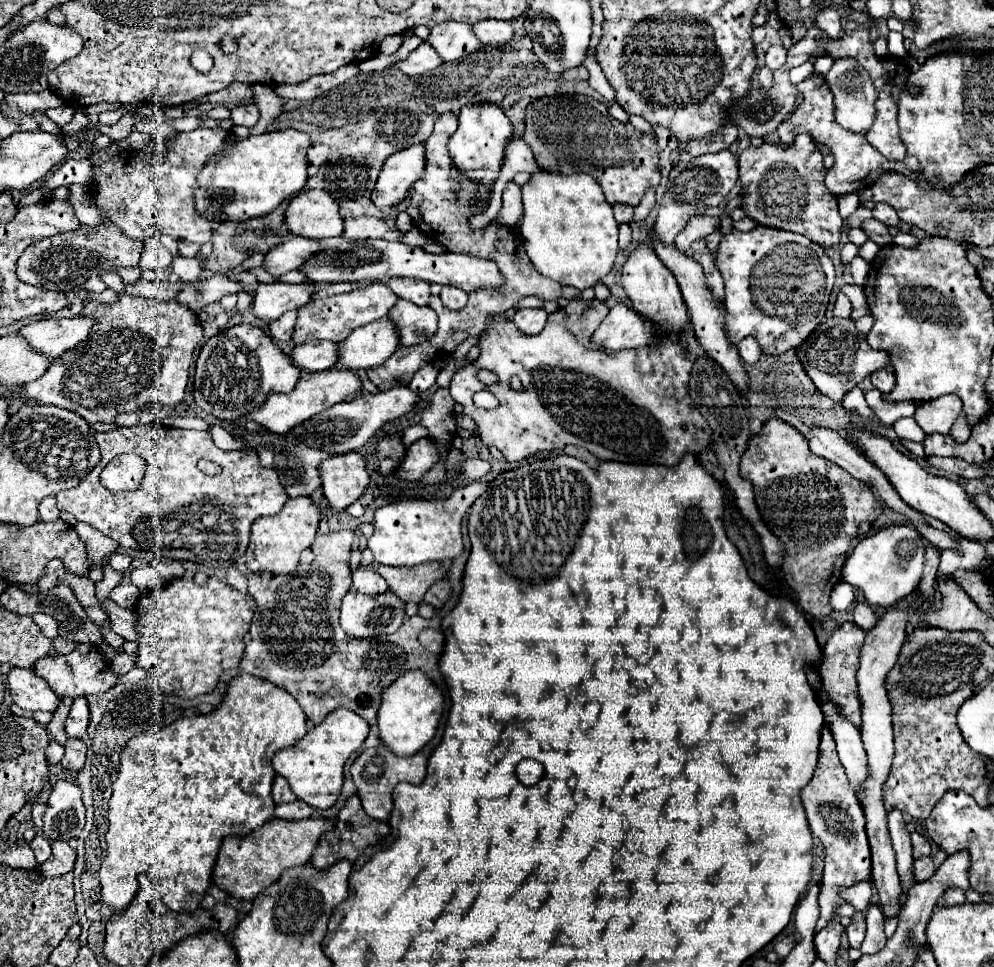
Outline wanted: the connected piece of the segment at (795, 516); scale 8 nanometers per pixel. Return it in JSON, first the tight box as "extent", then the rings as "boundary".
{"extent":[740,418,882,618],"boundary":[[[778,418],[768,420],[762,432],[750,438],[748,450],[740,462],[740,476],[750,480],[754,486],[754,498],[764,524],[784,544],[782,574],[786,584],[798,596],[802,610],[814,618],[830,616],[830,592],[842,580],[842,566],[848,558],[848,552],[852,552],[858,538],[870,532],[872,522],[882,514],[882,506],[876,500],[872,488],[860,480],[854,480],[840,466],[812,454],[808,440],[788,422]]]}

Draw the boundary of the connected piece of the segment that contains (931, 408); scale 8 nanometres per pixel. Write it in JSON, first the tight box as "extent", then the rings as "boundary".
{"extent":[914,396,962,435],"boundary":[[[940,396],[932,402],[925,402],[916,408],[914,420],[926,435],[933,433],[949,434],[962,410],[962,402],[958,396]]]}

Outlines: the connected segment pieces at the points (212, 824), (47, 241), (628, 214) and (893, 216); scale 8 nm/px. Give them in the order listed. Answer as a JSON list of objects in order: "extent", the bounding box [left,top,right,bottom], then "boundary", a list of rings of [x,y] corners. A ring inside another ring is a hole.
[{"extent":[100,674,306,912],"boundary":[[[236,674],[228,682],[228,690],[226,690],[224,700],[210,714],[192,716],[192,718],[184,716],[184,718],[174,720],[168,726],[152,726],[152,728],[146,728],[144,732],[140,732],[136,738],[130,738],[128,744],[122,748],[120,768],[118,768],[118,780],[112,786],[114,792],[110,796],[110,814],[108,814],[110,828],[106,832],[108,848],[106,848],[104,864],[100,868],[100,884],[102,884],[102,898],[104,898],[104,902],[108,906],[112,906],[116,912],[122,912],[134,900],[134,896],[138,892],[138,880],[136,880],[136,876],[142,874],[142,872],[148,872],[150,874],[152,870],[160,870],[163,876],[163,896],[165,896],[166,906],[172,908],[174,912],[196,910],[200,906],[200,902],[202,902],[202,896],[204,896],[206,888],[212,882],[212,868],[214,868],[214,862],[216,862],[216,856],[218,856],[218,850],[220,850],[220,844],[222,844],[224,836],[226,834],[238,834],[238,836],[242,836],[242,834],[246,834],[250,830],[260,828],[264,822],[268,822],[274,816],[274,800],[272,800],[270,790],[272,790],[272,780],[274,780],[276,772],[272,770],[270,760],[272,760],[272,756],[278,750],[296,744],[296,740],[300,740],[304,734],[306,734],[306,714],[304,714],[304,710],[300,708],[298,700],[292,694],[288,694],[286,690],[274,686],[268,680],[260,680],[260,678],[248,676],[248,674]]]},{"extent":[18,212,144,292],"boundary":[[[102,212],[104,228],[82,226],[76,232],[58,234],[52,238],[44,238],[40,242],[30,244],[28,250],[18,258],[18,278],[26,284],[56,290],[56,292],[70,292],[82,286],[94,272],[116,266],[137,266],[140,261],[144,242],[126,238]]]},{"extent":[612,204,632,224],"boundary":[[[616,204],[612,206],[614,208],[614,218],[618,224],[624,224],[624,222],[630,222],[632,220],[632,206],[626,206],[626,204]]]},{"extent":[872,202,900,226],"boundary":[[[882,202],[876,204],[876,208],[872,210],[872,214],[874,214],[876,220],[880,220],[886,226],[900,226],[900,218],[898,218],[896,210],[890,208],[888,204],[882,204]]]}]

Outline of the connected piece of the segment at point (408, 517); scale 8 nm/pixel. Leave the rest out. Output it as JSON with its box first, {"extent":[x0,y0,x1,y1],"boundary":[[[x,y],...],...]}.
{"extent":[368,482,488,566],"boundary":[[[470,482],[468,486],[456,488],[452,496],[444,502],[440,500],[400,500],[400,502],[392,502],[388,506],[378,508],[374,516],[374,534],[368,538],[368,548],[374,554],[374,562],[384,564],[384,566],[416,566],[428,560],[458,558],[464,552],[460,522],[464,514],[468,512],[468,508],[474,504],[474,500],[486,492],[486,488],[488,488],[486,482]]]}

